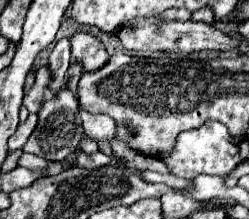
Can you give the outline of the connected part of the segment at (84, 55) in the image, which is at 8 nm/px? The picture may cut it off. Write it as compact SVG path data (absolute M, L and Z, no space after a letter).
M75 32L71 36L71 56L83 66L83 72L95 72L111 58L101 40L87 32Z

